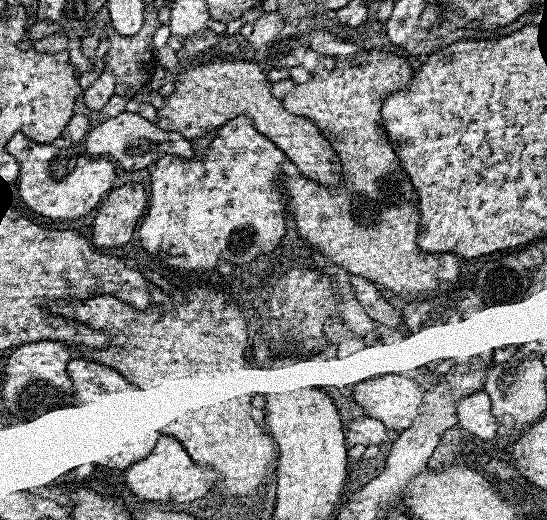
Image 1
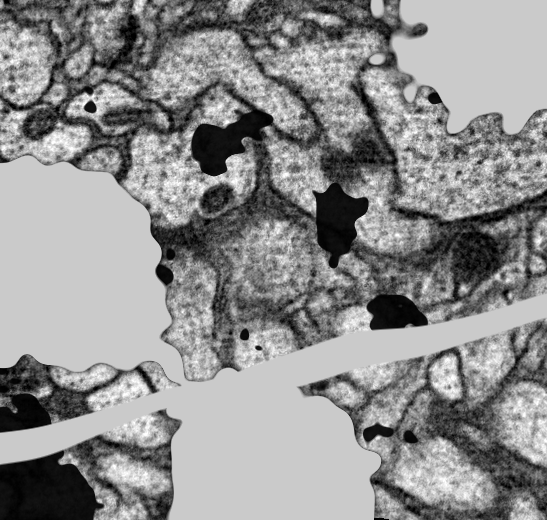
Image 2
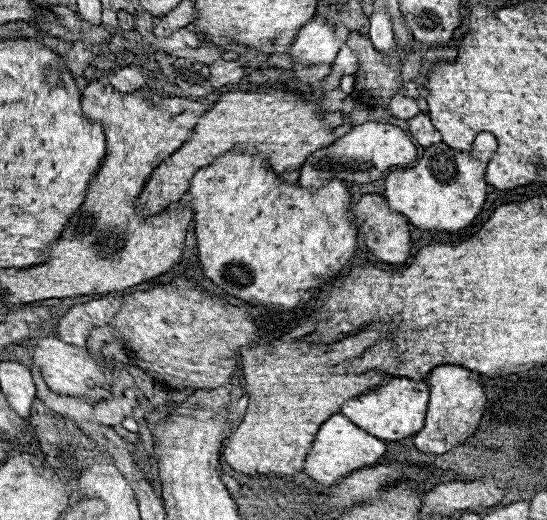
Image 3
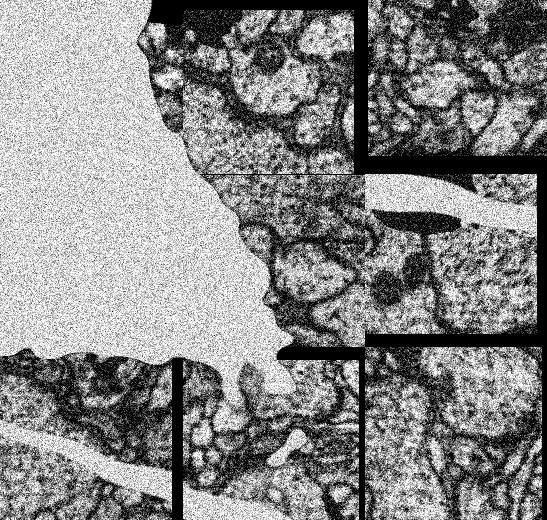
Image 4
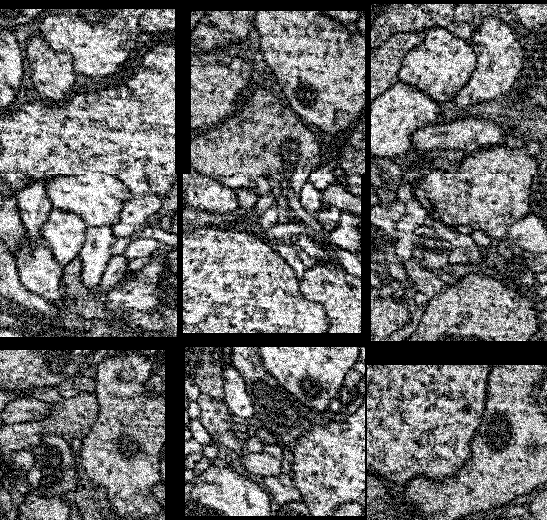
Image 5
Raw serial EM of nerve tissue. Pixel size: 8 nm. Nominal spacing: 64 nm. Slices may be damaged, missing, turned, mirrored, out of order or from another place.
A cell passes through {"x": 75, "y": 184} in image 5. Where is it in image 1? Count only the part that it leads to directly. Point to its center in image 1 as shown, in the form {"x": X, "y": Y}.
{"x": 393, "y": 399}

